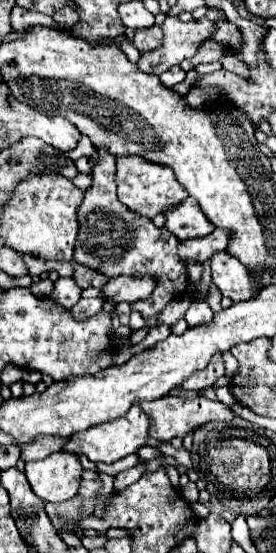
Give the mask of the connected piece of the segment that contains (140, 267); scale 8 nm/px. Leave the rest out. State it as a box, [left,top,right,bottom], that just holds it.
[74,146,188,318]

